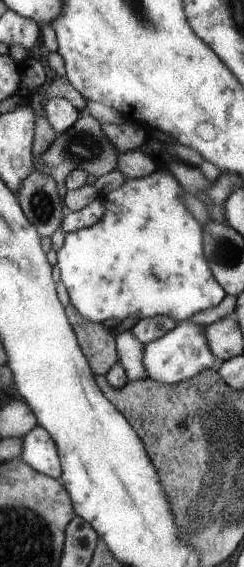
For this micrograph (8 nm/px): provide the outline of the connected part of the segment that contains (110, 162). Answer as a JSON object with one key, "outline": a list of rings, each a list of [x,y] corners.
{"outline":[[[83,114],[73,127],[58,135],[45,154],[41,154],[35,160],[39,162],[37,170],[54,178],[58,183],[61,196],[64,196],[66,193],[65,180],[71,171],[81,169],[88,172],[91,179],[99,178],[117,168],[118,157],[118,148],[115,148],[110,137],[103,132],[102,124],[90,114]]]}

